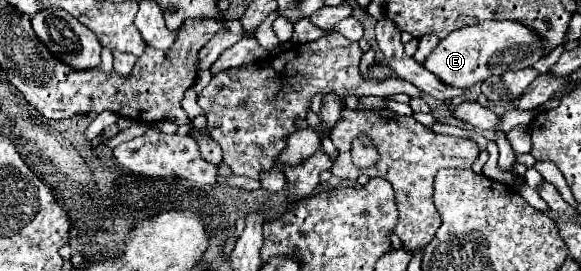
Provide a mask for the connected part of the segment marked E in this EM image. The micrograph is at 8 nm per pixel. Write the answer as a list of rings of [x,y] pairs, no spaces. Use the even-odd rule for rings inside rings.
[[[481,22],[451,32],[437,44],[433,54],[427,56],[423,68],[433,72],[443,84],[457,88],[471,88],[489,76],[505,74],[509,70],[521,70],[533,66],[543,56],[543,40],[517,22]]]

